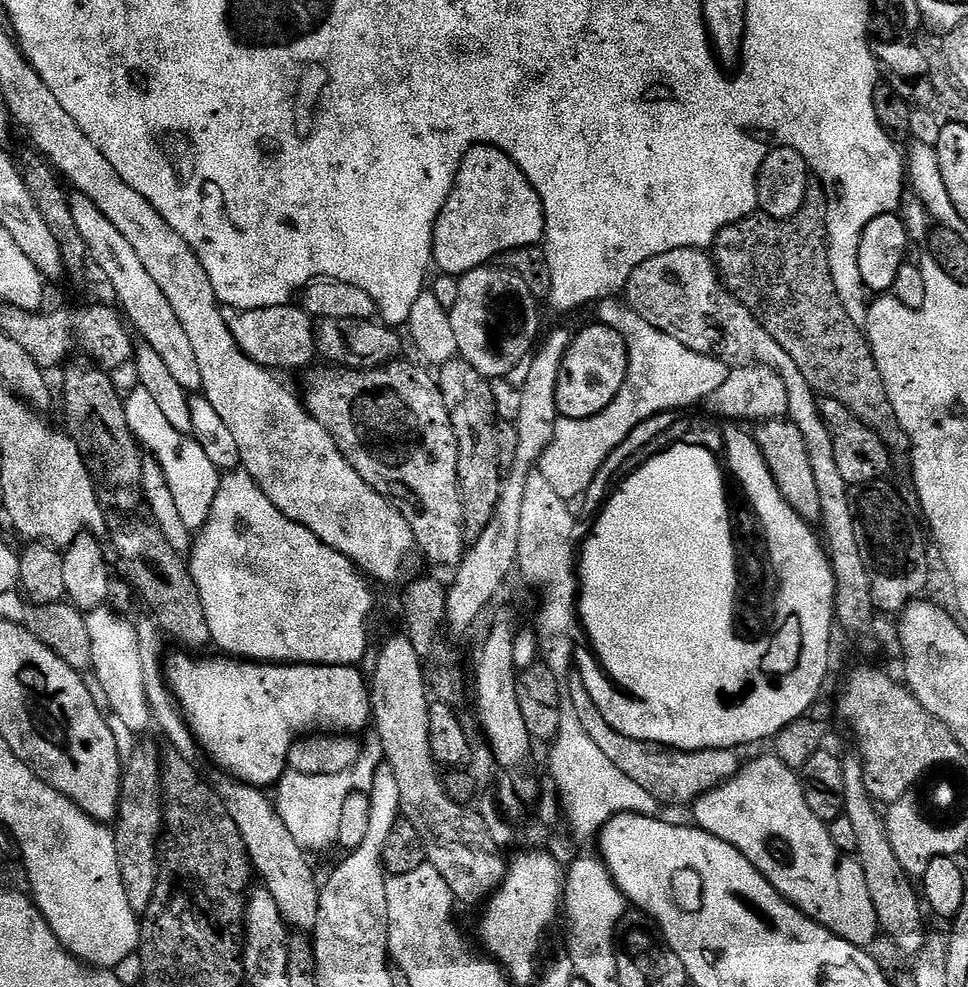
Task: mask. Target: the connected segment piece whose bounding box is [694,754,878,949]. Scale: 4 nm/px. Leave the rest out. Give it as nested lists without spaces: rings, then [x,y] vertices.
[[[775,754],[760,756],[749,764],[747,761],[725,784],[719,784],[701,796],[694,805],[694,811],[695,827],[734,846],[734,850],[743,854],[799,912],[806,913],[814,923],[821,924],[838,938],[863,949],[867,949],[877,937],[878,921],[872,910],[866,874],[859,859],[841,852],[832,841],[829,825],[818,814],[814,814],[814,810],[810,810],[799,775],[786,767]]]

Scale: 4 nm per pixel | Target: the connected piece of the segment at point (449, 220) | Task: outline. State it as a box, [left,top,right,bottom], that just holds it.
[432,144,545,278]

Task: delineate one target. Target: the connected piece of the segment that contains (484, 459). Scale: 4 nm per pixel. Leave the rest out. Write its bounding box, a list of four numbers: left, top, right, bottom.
[438,358,518,542]

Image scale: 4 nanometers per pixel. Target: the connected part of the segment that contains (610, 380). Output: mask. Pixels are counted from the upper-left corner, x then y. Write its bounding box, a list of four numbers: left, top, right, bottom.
[557,322,628,420]

